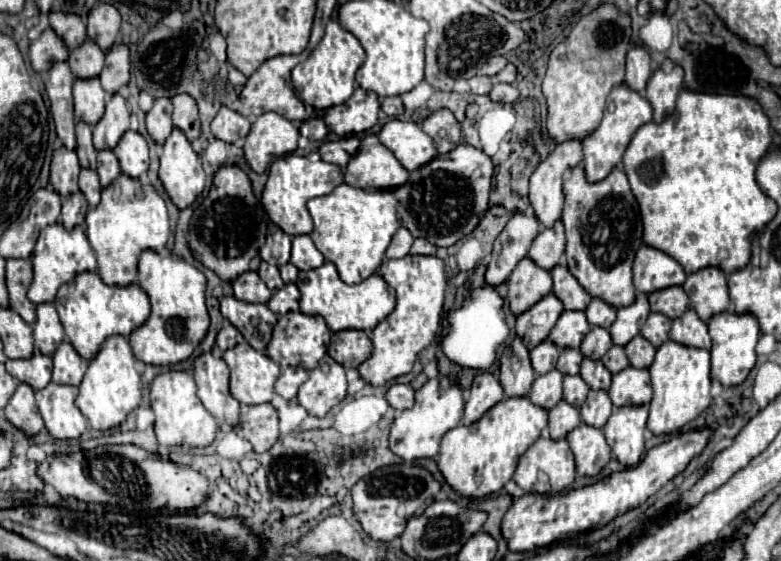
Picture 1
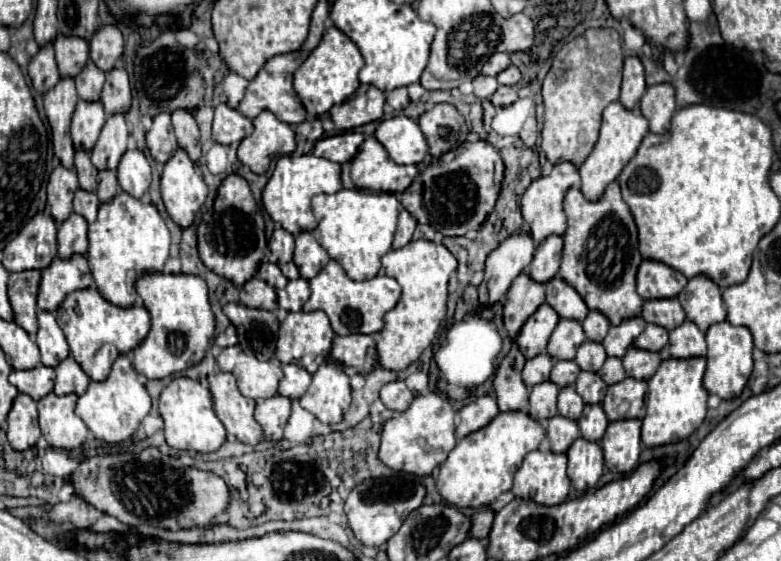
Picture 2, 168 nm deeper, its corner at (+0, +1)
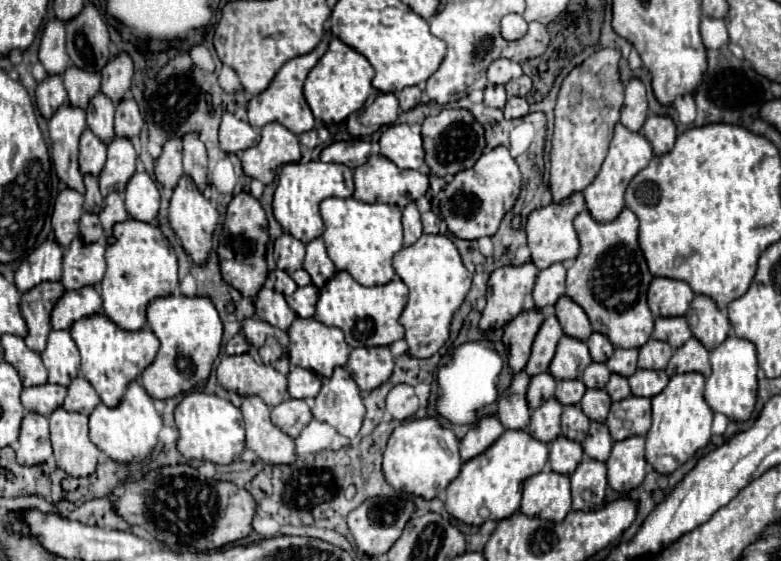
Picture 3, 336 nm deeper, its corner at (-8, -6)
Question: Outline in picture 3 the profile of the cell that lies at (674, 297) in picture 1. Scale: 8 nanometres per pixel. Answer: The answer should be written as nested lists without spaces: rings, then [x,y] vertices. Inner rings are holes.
[[[671,316],[671,318],[655,318],[655,328],[653,328],[653,338],[655,340],[665,340],[671,344],[671,348],[679,348],[689,340],[693,334],[689,330],[689,324],[685,316]]]

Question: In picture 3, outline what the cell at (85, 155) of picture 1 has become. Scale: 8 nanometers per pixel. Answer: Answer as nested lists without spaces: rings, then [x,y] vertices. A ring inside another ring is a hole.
[[[85,174],[85,210],[87,212],[99,212],[101,206],[103,206],[103,196],[99,192],[99,184],[97,184],[97,178],[91,176],[91,174]]]

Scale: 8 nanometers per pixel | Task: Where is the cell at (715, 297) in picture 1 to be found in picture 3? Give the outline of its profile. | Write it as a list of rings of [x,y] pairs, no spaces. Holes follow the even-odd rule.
[[[695,296],[685,318],[689,320],[693,336],[701,340],[701,344],[705,344],[707,350],[713,350],[729,336],[731,324],[727,312],[719,310],[709,296]]]

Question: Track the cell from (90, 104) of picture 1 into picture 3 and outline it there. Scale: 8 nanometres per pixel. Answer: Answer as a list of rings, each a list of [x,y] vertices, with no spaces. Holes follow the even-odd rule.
[[[89,128],[81,134],[79,142],[79,170],[81,174],[99,176],[105,164],[105,142],[99,140]]]

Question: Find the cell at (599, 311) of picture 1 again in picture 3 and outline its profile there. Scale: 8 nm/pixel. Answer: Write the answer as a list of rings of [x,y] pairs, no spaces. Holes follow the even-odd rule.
[[[593,332],[591,336],[589,336],[589,340],[587,340],[587,346],[589,346],[589,350],[591,350],[591,358],[595,360],[595,362],[605,362],[605,360],[609,360],[609,356],[613,354],[613,344],[611,344],[611,340],[605,336],[605,334],[601,334],[601,332]]]

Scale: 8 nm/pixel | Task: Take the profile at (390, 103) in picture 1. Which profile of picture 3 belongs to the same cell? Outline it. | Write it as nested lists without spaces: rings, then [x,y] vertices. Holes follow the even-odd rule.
[[[419,86],[405,88],[405,90],[397,92],[397,100],[399,100],[399,106],[401,106],[403,112],[413,110],[419,104],[419,98],[421,98],[421,88]]]

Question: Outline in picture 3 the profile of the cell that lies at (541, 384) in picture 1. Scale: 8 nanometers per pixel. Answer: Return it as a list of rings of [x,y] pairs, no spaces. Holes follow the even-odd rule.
[[[545,400],[545,404],[531,414],[529,434],[541,442],[553,442],[561,434],[561,408],[563,404],[559,400]]]

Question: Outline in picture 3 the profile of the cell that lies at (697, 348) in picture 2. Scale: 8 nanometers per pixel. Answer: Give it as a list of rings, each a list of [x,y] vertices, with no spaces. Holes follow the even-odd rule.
[[[687,340],[681,348],[677,348],[665,368],[669,376],[681,374],[681,372],[701,372],[703,376],[709,376],[711,364],[709,364],[709,350],[697,340]]]

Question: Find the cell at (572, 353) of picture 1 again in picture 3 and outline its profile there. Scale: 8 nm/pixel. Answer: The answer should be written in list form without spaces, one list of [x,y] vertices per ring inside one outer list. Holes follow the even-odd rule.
[[[557,380],[555,398],[563,406],[567,406],[567,404],[579,404],[579,400],[583,398],[583,392],[585,392],[583,380]]]

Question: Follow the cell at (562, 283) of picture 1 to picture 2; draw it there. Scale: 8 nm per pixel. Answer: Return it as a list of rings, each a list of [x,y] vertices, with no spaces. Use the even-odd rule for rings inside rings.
[[[559,275],[553,277],[549,283],[545,283],[545,301],[557,311],[561,319],[583,321],[589,313],[579,293],[571,285],[567,285]]]

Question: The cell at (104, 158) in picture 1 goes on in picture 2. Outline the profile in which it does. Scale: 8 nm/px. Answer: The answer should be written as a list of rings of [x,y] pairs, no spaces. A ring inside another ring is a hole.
[[[99,171],[97,175],[97,197],[99,203],[107,203],[111,201],[119,191],[119,183],[117,183],[117,175],[115,171]]]

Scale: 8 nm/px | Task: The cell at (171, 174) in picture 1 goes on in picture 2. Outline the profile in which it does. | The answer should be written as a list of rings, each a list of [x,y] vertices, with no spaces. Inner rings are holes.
[[[179,149],[163,167],[161,197],[169,217],[181,229],[187,229],[193,223],[195,213],[207,199],[207,185],[203,177],[195,173],[195,165],[183,149]]]

